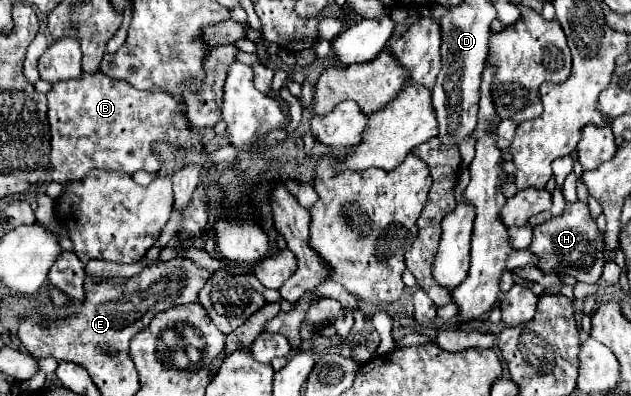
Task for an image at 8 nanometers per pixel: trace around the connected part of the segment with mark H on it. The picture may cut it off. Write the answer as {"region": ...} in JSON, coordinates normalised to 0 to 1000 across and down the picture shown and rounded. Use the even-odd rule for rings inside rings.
{"region":[[[927,513],[899,518],[883,553],[854,568],[845,583],[845,609],[838,619],[838,634],[854,649],[851,677],[864,692],[902,689],[924,715],[946,715],[959,664],[959,614],[943,558],[933,548],[933,523]],[[886,664],[908,664],[908,669]]]}

